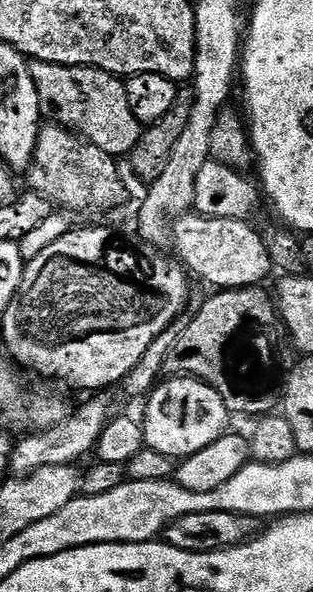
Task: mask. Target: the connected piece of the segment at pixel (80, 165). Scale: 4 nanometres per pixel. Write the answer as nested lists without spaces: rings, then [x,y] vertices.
[[[43,124],[32,165],[34,170],[29,176],[34,185],[31,186],[67,210],[86,209],[93,201],[99,201],[106,209],[114,209],[124,200],[124,177],[118,174],[119,162],[108,151],[65,125]]]

